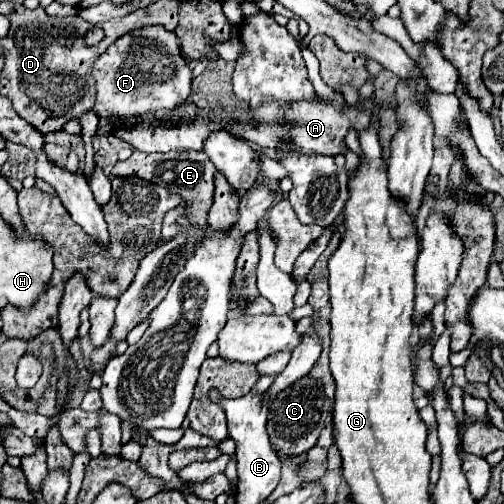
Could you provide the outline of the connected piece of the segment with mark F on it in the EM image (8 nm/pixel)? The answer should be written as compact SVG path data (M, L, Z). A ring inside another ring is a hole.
M144 26L142 30L134 30L134 34L124 34L106 52L102 52L94 60L94 82L96 82L96 102L92 106L94 114L98 116L98 130L94 138L110 136L122 130L130 118L146 118L146 114L154 114L154 118L162 118L170 110L190 102L192 94L192 68L190 60L182 54L178 46L178 38L174 32L162 30L162 26Z

